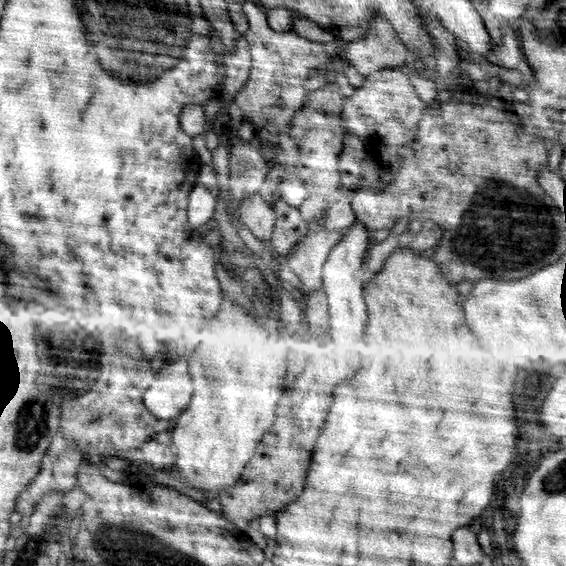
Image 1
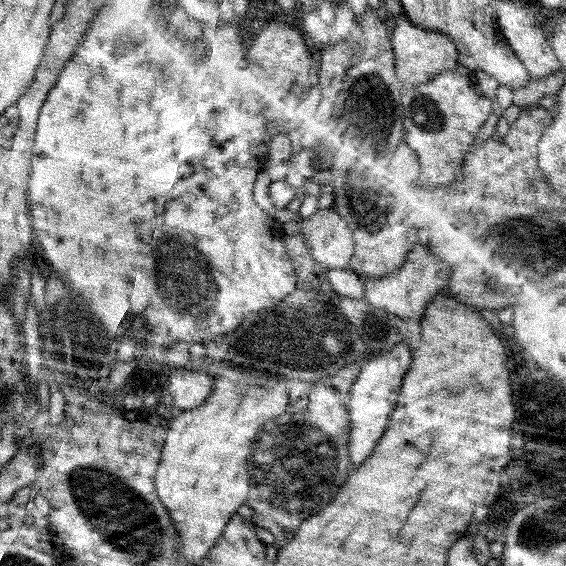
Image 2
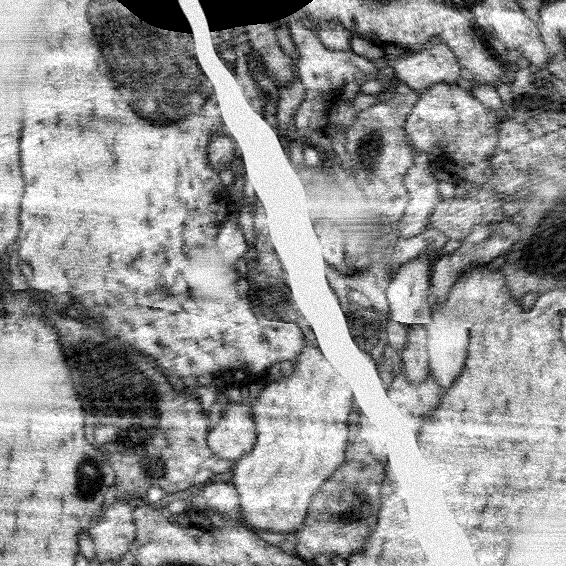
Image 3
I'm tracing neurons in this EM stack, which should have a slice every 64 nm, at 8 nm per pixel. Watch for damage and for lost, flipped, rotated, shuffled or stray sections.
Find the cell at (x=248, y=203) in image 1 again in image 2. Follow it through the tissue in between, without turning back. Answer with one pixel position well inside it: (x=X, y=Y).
(x=329, y=238)

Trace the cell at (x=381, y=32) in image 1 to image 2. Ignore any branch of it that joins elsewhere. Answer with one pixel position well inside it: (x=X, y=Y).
(x=420, y=55)

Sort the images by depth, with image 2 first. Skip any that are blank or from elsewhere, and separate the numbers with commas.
2, 3, 1

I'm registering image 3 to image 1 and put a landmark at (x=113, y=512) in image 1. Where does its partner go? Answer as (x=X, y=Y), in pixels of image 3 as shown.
(x=178, y=557)

